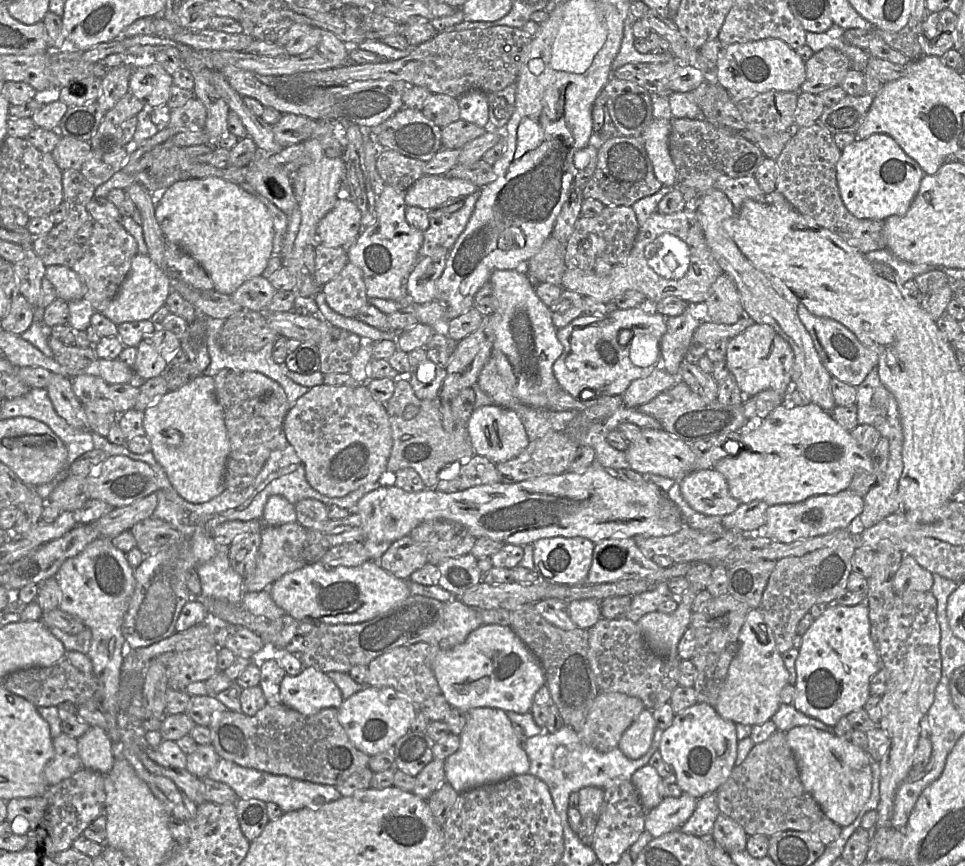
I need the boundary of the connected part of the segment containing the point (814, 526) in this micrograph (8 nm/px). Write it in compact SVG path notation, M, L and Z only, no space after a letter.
M850 489L834 495L811 496L798 503L776 504L767 508L766 523L761 532L772 540L792 543L799 539L824 535L834 530L850 529L858 521L863 507L864 498Z

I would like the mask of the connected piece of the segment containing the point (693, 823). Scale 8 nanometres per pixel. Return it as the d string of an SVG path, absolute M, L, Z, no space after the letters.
M708 793L697 799L693 814L678 830L698 837L711 835L714 822L720 813L717 793Z

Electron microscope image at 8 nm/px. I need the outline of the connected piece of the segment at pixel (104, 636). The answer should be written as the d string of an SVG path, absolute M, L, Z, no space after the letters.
M97 538L76 556L67 559L54 578L60 591L59 608L79 618L92 631L88 656L94 674L104 685L102 705L110 714L117 715L117 694L127 654L122 624L135 590L135 569L128 563L126 554L117 549L111 539Z

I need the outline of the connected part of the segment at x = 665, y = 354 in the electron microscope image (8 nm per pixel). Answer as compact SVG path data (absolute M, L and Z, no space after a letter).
M689 304L681 315L666 318L667 330L661 340L662 369L671 374L679 372L693 334L704 320L704 310L694 304Z

